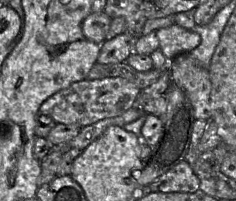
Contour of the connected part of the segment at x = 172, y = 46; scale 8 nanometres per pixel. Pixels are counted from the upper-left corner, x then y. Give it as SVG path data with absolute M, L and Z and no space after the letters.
M177 24L160 28L155 33L159 40L159 50L168 60L180 54L189 53L200 43L200 36L197 33Z

